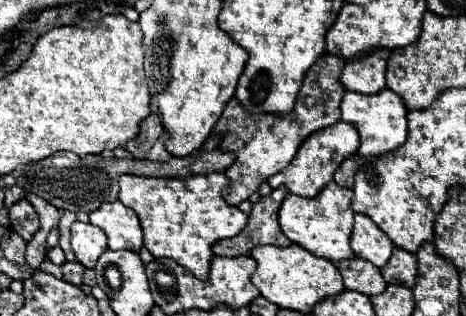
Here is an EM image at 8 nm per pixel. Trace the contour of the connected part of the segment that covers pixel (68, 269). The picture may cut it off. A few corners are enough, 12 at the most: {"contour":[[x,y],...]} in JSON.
{"contour":[[65,261],[63,279],[67,283],[81,285],[83,267],[77,261]]}

